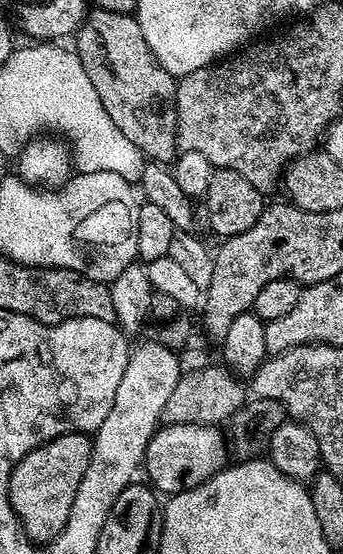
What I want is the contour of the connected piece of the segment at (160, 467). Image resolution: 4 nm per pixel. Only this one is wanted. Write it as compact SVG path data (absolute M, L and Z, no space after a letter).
M165 424L158 428L147 444L143 463L143 474L150 478L146 479L151 483L153 489L162 495L172 496L203 484L208 478L224 470L227 465L227 438L219 431L217 426L200 426L199 424Z

